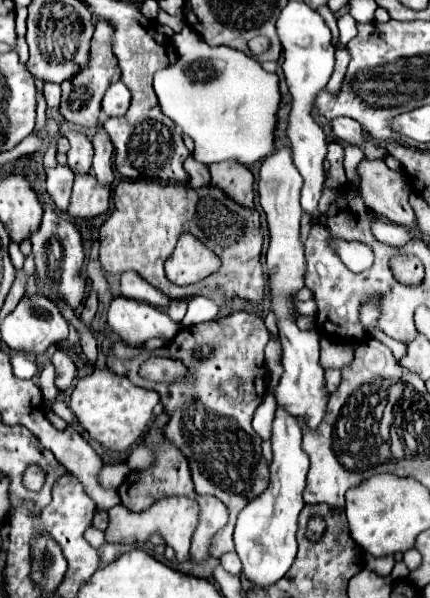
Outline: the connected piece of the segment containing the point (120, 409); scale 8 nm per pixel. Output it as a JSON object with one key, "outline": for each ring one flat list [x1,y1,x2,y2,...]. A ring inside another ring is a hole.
{"outline":[[96,368,90,376,80,378,70,394,70,408,82,428,92,440,114,452,126,452,146,430,154,406,160,402,158,392,132,384,126,376,118,376,110,370]]}

